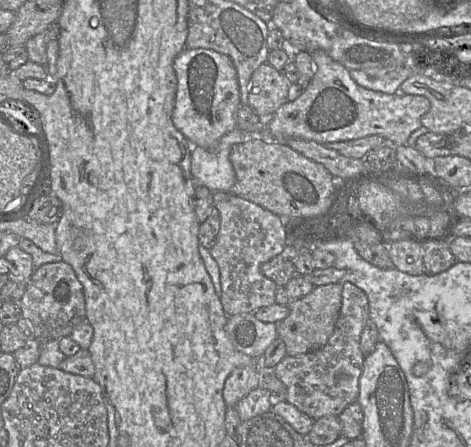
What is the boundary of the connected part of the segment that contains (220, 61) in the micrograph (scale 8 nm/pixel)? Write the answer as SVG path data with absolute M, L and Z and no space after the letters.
M185 48L174 59L173 67L177 77L174 126L196 146L217 146L225 134L236 128L235 114L241 105L234 64L228 56L211 49Z

